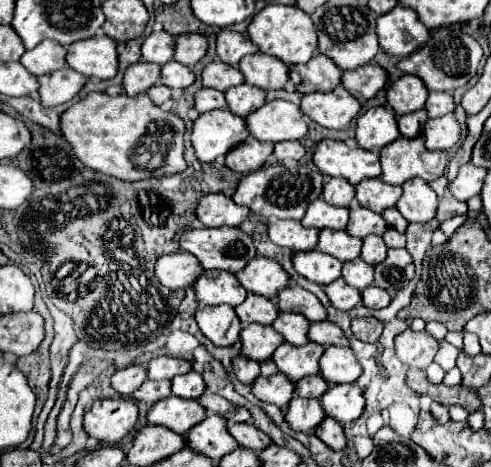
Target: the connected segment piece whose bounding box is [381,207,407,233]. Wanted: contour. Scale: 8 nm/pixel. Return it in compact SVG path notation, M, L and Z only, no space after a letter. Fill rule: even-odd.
M395 207L385 209L385 211L381 213L381 217L385 219L387 227L393 227L393 229L397 229L399 233L405 233L405 229L407 229L407 221L403 219L403 215L399 215L399 211L397 211Z

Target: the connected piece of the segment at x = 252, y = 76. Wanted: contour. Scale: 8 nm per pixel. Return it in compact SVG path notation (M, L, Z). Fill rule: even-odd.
M265 53L245 55L237 67L249 85L255 85L263 91L281 89L289 75L289 67L283 61Z

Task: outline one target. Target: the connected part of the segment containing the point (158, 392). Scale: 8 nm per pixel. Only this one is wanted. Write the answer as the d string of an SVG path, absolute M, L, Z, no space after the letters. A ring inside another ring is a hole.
M145 381L135 393L133 399L143 401L147 405L153 405L165 397L171 395L171 383L169 381Z

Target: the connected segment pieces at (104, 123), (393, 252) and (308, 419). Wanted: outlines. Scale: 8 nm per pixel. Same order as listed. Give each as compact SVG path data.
M89 93L87 97L71 105L65 113L61 113L59 125L63 139L71 145L75 157L85 167L121 181L141 181L151 175L175 175L185 171L187 167L183 159L183 121L175 113L161 111L145 93L139 93L135 97L129 97L125 93L117 97L109 97L107 93Z
M389 249L387 259L375 265L375 285L385 289L391 297L403 289L415 275L413 259L407 249Z
M297 395L289 401L285 421L293 431L313 433L315 423L323 421L323 409L319 407L317 399L299 399Z

